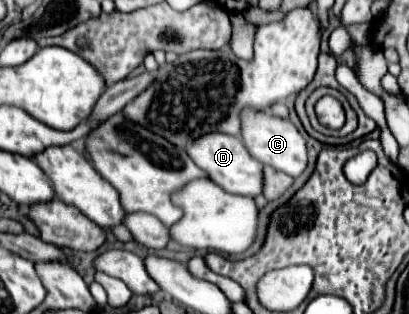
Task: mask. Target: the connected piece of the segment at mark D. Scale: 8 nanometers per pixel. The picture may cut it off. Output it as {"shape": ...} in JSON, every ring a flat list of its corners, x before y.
{"shape":[[203,134,197,138,191,146,187,146,189,158,207,174,209,180,213,180,217,186,221,186,225,192,241,194,241,196,257,196,263,188,263,164,251,158,247,148,243,146,241,138,229,136,229,134]]}

